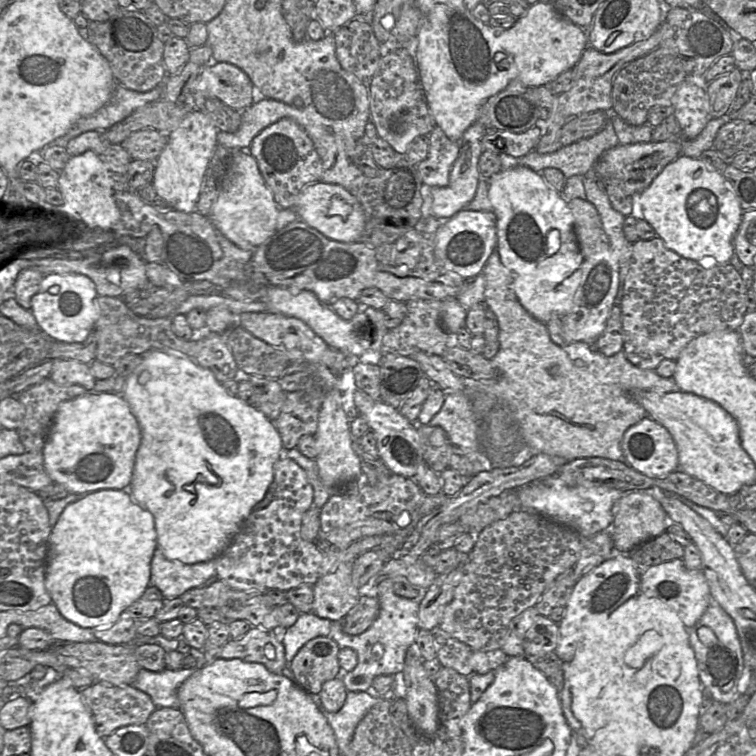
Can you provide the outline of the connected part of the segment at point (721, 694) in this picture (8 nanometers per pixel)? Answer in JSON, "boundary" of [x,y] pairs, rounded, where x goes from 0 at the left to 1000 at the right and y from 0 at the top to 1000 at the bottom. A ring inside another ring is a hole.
{"boundary":[[[942,796],[921,825],[910,831],[910,836],[927,902],[943,927],[966,931],[976,921],[976,901],[984,885],[980,852],[970,820],[951,800]]]}

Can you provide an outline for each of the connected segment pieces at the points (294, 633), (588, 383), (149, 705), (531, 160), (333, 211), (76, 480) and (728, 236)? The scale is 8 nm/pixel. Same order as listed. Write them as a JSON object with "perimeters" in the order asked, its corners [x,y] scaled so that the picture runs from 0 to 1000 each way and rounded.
{"perimeters":[[[[397,811],[392,823],[380,832],[368,837],[373,844],[377,858],[378,881],[373,893],[388,899],[384,878],[396,858],[409,847],[421,841],[434,841],[437,837],[438,820],[423,817],[417,811]]],[[[657,324],[646,341],[638,362],[642,368],[639,402],[655,415],[660,430],[660,462],[649,476],[659,491],[659,499],[655,503],[611,500],[616,516],[590,519],[585,540],[565,562],[583,565],[597,586],[610,594],[624,611],[631,608],[635,599],[643,601],[635,585],[636,560],[644,545],[660,533],[671,540],[677,550],[685,593],[697,593],[706,601],[739,603],[750,610],[783,604],[825,610],[821,583],[827,571],[857,550],[853,541],[836,525],[835,516],[892,519],[898,516],[893,503],[889,499],[874,499],[864,489],[837,483],[824,463],[807,472],[790,463],[784,479],[778,485],[763,485],[747,463],[729,450],[722,429],[708,422],[685,398],[677,382],[676,365],[663,347]]],[[[124,902],[104,913],[107,925],[120,943],[130,972],[139,976],[156,963],[169,959],[190,959],[200,943],[208,938],[200,922],[176,906],[151,907],[136,902]]],[[[807,159],[786,180],[769,184],[729,204],[713,204],[709,198],[704,198],[690,208],[677,208],[671,204],[660,206],[664,224],[692,220],[710,229],[717,229],[722,222],[734,222],[741,225],[749,235],[753,235],[772,233],[779,226],[784,226],[787,216],[798,201],[817,190],[820,189]]],[[[430,241],[409,243],[392,261],[388,276],[397,291],[442,319],[474,320],[483,302],[483,283],[478,270],[462,251],[450,245]]],[[[116,517],[78,536],[56,593],[58,618],[70,639],[82,642],[91,652],[115,653],[136,647],[161,647],[175,636],[185,585],[184,561],[161,521]]],[[[899,205],[885,216],[853,251],[845,255],[845,262],[849,288],[865,302],[882,329],[903,341],[923,347],[934,356],[948,349],[966,349],[971,336],[971,315],[979,300],[984,278],[966,242],[952,226],[926,209]]]]}

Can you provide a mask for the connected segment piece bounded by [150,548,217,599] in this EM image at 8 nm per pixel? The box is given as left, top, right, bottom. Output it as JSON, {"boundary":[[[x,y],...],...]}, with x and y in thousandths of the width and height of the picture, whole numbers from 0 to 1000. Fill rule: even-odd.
{"boundary":[[[206,725],[200,741],[200,755],[198,755],[198,772],[208,776],[217,791],[229,792],[239,788],[243,783],[250,779],[261,778],[280,771],[280,766],[287,763],[284,753],[284,741],[276,741],[271,743],[263,743],[257,746],[245,746],[237,741],[221,739],[210,725]]]}

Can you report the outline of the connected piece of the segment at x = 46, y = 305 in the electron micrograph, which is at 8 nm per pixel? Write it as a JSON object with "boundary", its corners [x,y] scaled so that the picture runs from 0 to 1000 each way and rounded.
{"boundary":[[[61,362],[41,407],[52,435],[66,448],[86,454],[107,454],[124,437],[130,422],[128,385],[124,373],[110,362]]]}

